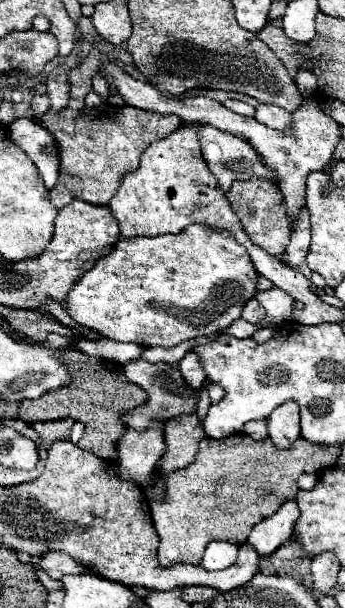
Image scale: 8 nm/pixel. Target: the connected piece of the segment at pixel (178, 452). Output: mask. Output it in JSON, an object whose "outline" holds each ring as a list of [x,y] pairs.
{"outline":[[[197,414],[175,418],[173,422],[165,424],[165,454],[159,462],[159,482],[151,490],[151,498],[163,500],[165,498],[165,478],[173,474],[175,470],[181,470],[189,466],[195,460],[197,444],[205,438],[201,422],[197,420]]]}

